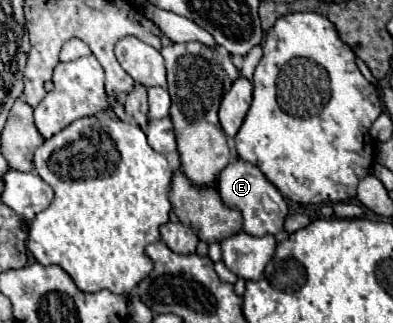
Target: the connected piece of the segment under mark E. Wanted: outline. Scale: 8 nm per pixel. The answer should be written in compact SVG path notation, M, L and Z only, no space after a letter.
M240 158L230 162L222 170L222 174L218 178L218 194L220 194L222 202L224 202L224 206L234 208L234 210L238 210L242 214L242 218L244 218L244 232L246 234L252 234L252 236L260 238L260 236L266 236L266 234L276 236L276 234L280 234L284 230L284 218L288 214L286 200L276 190L276 186L272 186L264 178L264 174L256 166L244 162Z

